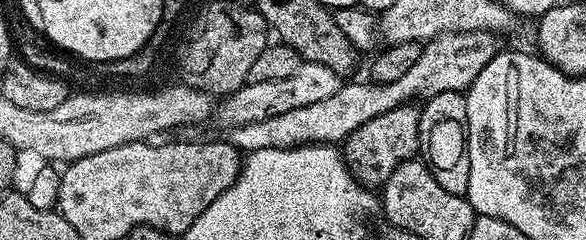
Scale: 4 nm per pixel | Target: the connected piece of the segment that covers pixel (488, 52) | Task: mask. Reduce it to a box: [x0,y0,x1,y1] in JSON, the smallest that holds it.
[227,30,498,152]

